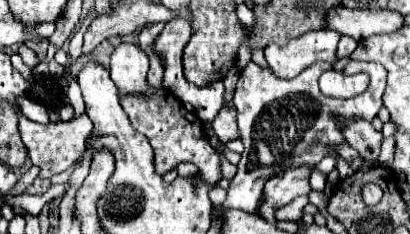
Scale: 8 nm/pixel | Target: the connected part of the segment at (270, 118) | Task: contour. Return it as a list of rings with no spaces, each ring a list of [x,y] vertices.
[[[253,62],[241,68],[233,102],[237,108],[239,138],[245,144],[245,150],[241,154],[241,162],[237,164],[237,174],[227,190],[223,208],[255,212],[263,194],[263,184],[269,178],[283,174],[283,170],[289,168],[315,168],[325,156],[333,156],[337,160],[337,172],[341,178],[349,178],[353,174],[351,164],[335,154],[335,146],[345,144],[339,122],[347,122],[351,118],[373,120],[377,116],[379,108],[383,106],[381,98],[387,84],[387,70],[383,66],[375,66],[367,92],[349,100],[327,98],[321,94],[317,80],[325,70],[329,70],[329,64],[319,62],[311,64],[291,80],[283,80],[271,74],[269,68],[261,68]]]

